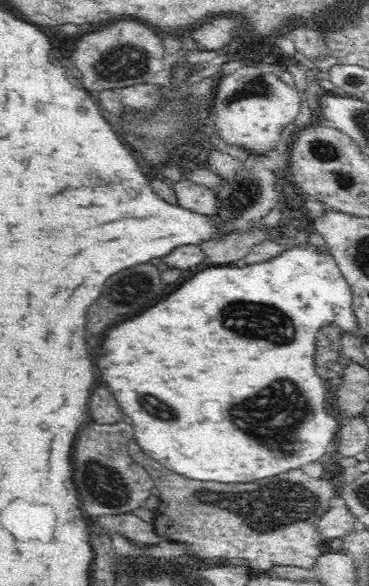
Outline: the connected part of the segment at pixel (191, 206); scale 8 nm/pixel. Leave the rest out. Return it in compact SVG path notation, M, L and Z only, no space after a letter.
M180 180L173 186L173 190L179 198L181 208L203 214L203 216L215 214L217 200L215 200L215 194L211 192L211 190L214 190L213 188L207 188L187 180Z

